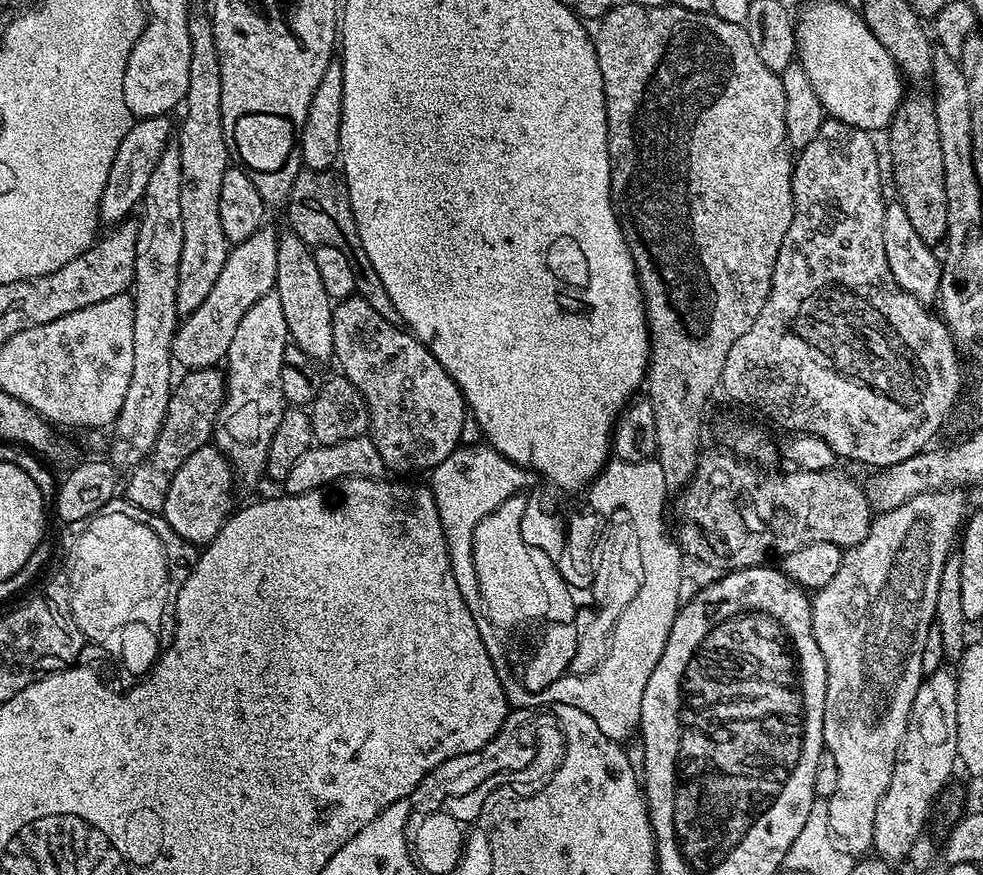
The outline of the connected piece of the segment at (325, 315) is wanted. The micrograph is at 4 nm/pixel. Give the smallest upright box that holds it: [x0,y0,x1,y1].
[274,230,334,362]

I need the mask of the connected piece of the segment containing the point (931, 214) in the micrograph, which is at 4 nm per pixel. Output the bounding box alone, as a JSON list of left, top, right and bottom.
[886,88,948,246]

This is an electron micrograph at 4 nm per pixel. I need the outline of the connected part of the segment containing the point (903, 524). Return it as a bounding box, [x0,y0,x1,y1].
[811,490,966,858]

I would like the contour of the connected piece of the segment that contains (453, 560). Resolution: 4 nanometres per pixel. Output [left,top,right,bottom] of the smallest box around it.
[430,443,529,615]

